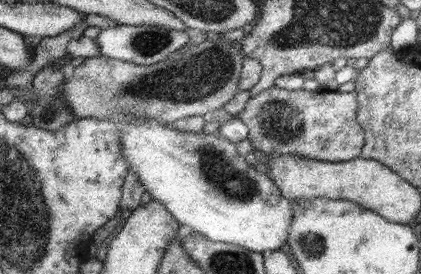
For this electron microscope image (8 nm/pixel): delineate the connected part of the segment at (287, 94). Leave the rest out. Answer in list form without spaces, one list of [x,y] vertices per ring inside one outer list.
[[[274,86],[259,92],[245,102],[245,107],[238,114],[247,129],[248,142],[262,154],[296,155],[311,159],[339,163],[355,159],[362,155],[365,136],[362,129],[356,124],[356,97],[353,91],[306,91],[304,89],[281,89]]]

